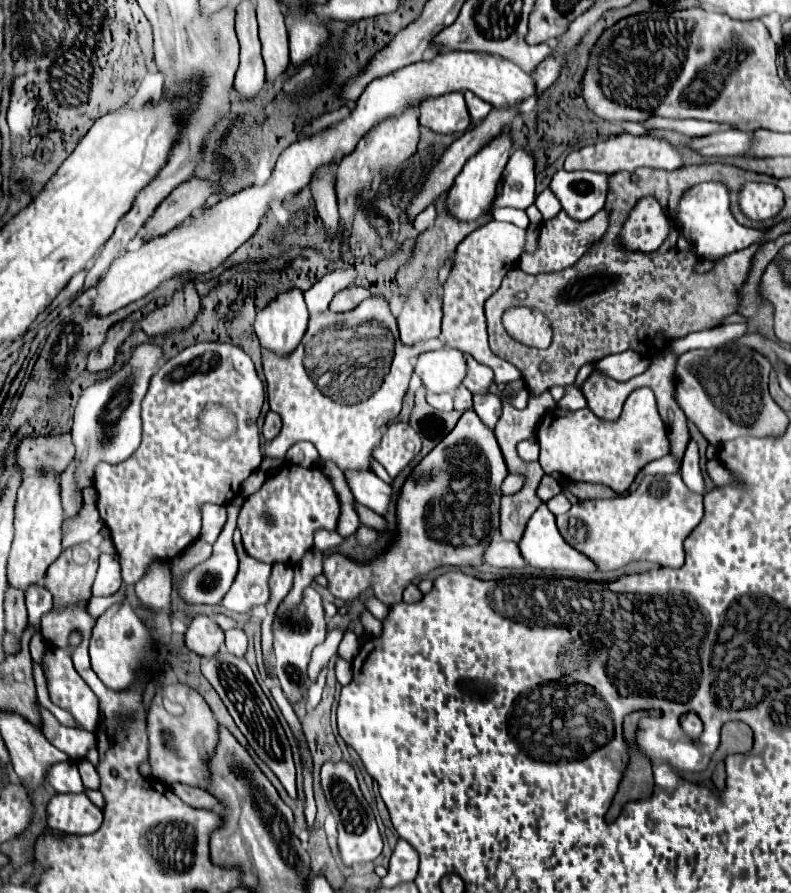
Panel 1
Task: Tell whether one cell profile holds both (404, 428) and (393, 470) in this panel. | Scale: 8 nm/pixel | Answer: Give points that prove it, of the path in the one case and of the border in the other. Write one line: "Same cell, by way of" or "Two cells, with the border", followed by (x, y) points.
Same cell, by way of (400, 447)

